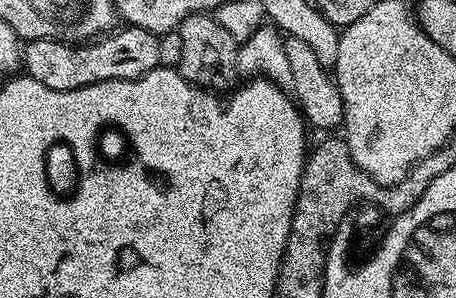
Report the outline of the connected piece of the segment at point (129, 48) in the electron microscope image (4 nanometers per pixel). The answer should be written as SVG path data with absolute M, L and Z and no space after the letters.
M121 28L86 46L62 44L60 40L26 41L22 49L22 67L26 75L58 92L83 88L86 84L96 84L98 80L136 80L160 67L159 36L144 28Z

